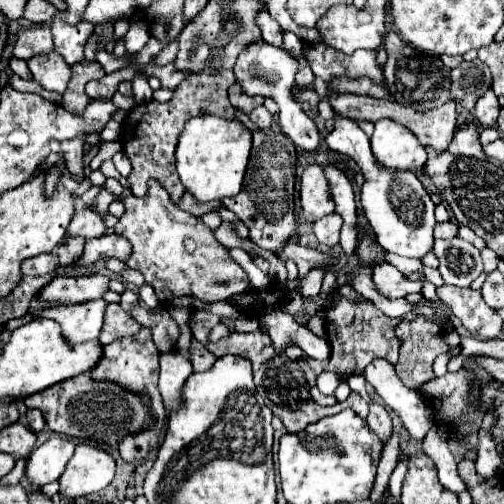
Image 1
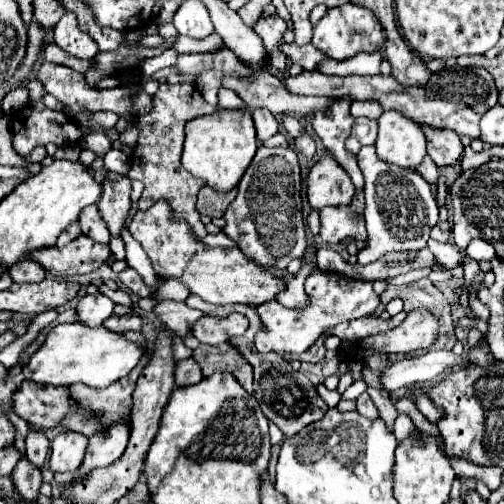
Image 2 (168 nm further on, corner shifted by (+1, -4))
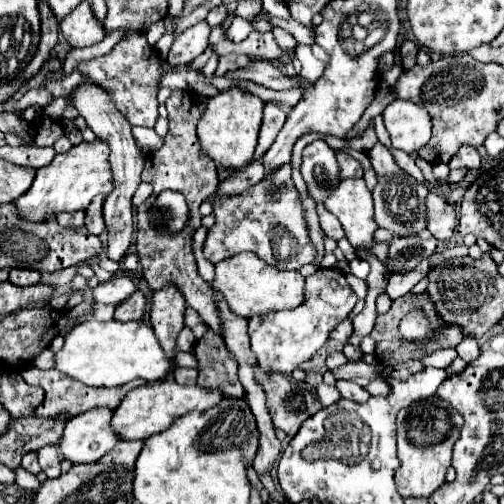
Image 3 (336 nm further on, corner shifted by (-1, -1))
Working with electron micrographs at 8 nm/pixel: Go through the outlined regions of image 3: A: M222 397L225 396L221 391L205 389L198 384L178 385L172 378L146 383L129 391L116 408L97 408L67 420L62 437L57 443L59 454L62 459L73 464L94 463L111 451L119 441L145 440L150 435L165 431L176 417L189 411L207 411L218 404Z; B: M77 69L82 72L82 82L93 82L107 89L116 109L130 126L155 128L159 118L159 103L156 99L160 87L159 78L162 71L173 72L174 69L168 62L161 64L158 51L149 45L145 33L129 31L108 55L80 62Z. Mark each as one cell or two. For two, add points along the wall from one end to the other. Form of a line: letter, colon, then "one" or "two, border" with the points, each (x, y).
A: two, border (113, 409), (109, 418), (109, 427), (120, 440)
B: one

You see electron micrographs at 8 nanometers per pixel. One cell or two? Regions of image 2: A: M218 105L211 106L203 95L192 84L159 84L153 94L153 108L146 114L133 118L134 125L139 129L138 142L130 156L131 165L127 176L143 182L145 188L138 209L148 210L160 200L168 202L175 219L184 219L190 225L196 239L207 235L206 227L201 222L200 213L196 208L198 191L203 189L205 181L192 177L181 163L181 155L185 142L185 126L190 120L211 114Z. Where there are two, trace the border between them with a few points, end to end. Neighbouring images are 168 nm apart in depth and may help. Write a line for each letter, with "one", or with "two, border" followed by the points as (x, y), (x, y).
A: one

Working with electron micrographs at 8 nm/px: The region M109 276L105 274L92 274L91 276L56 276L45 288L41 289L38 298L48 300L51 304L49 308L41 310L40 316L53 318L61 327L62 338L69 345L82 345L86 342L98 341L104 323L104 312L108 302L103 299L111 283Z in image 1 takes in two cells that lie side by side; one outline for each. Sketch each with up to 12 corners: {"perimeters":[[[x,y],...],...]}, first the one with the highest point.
{"perimeters":[[[105,274],[56,276],[38,298],[51,305],[103,298]],[[103,298],[51,305],[39,314],[60,325],[69,345],[98,341]]]}

